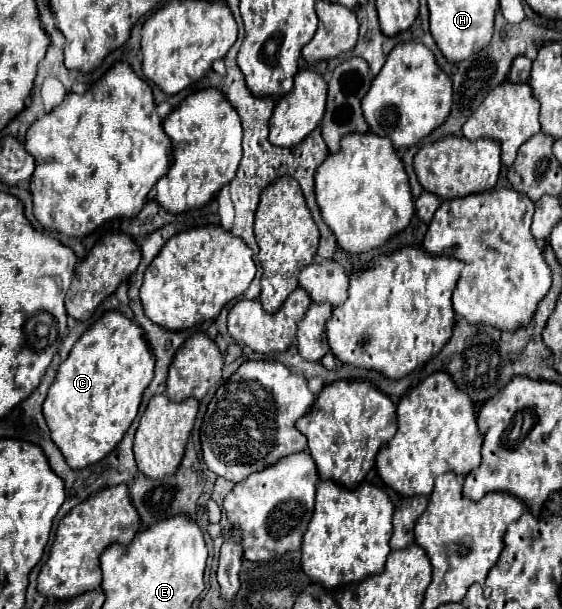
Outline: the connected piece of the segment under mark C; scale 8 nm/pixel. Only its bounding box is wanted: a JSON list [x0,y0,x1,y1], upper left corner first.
[44,311,154,469]

